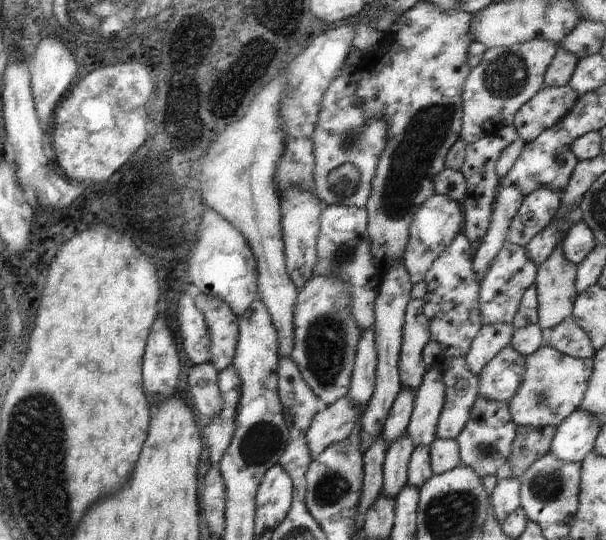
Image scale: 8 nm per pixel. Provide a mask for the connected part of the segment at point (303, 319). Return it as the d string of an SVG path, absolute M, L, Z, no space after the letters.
M314 274L307 281L307 285L299 290L297 303L294 305L295 325L293 351L291 351L290 358L297 364L303 379L311 387L311 391L319 397L324 407L333 405L337 399L345 397L349 393L355 352L361 329L355 323L347 305L349 305L349 287L345 285L345 281L339 281L339 277L323 277L323 275Z

